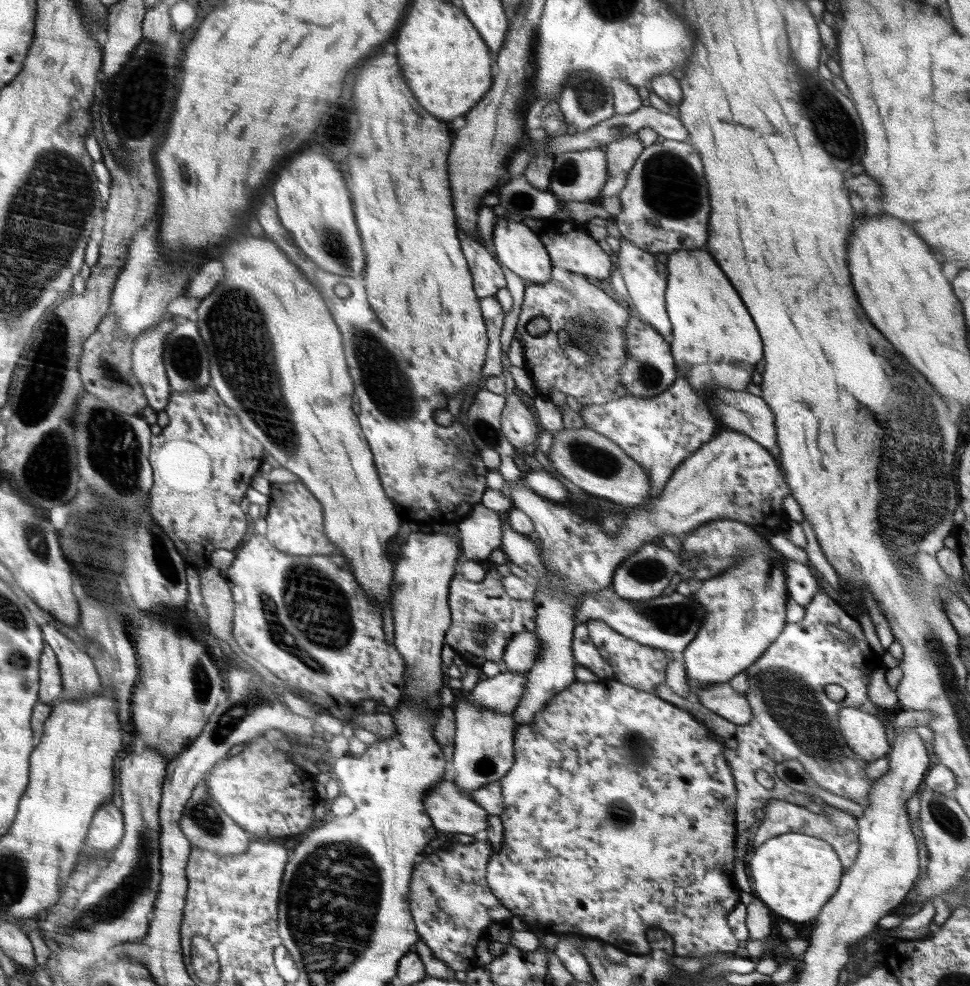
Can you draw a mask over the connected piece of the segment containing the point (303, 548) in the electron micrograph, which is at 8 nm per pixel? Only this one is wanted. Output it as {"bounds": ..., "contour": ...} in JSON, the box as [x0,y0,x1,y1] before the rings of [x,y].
{"bounds":[265,482,335,556],"contour":[[[302,482],[270,483],[269,498],[265,537],[274,548],[280,552],[304,556],[329,555],[335,552],[335,546],[324,534],[322,505]]]}

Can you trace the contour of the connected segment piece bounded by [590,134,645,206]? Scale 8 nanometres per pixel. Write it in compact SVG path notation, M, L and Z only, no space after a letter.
M630 134L630 136L618 137L618 139L610 141L603 148L607 160L607 181L601 196L590 202L598 206L601 206L604 198L617 196L624 188L630 169L634 166L645 146L636 134Z

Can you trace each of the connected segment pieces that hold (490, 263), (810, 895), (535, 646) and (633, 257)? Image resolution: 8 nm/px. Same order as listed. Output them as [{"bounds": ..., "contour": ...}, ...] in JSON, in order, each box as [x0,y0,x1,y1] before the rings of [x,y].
[{"bounds":[458,232,507,299],"contour":[[[460,232],[458,238],[462,244],[464,258],[468,260],[476,296],[479,299],[494,297],[500,288],[507,286],[501,265],[487,256],[484,242],[479,243],[474,236],[468,238],[464,236],[464,232]]]},{"bounds":[749,832,844,922],"contour":[[[800,832],[774,836],[753,853],[749,862],[754,886],[752,894],[789,922],[815,919],[839,888],[844,873],[839,856],[830,844]]]},{"bounds":[503,632,541,671],"contour":[[[525,632],[514,635],[506,645],[503,658],[506,671],[528,671],[540,656],[541,644],[538,635]]]},{"bounds":[614,237,672,338],"contour":[[[624,237],[619,238],[620,249],[614,254],[615,268],[620,269],[622,280],[630,295],[631,309],[644,322],[654,327],[656,331],[669,338],[672,333],[671,320],[666,310],[665,292],[667,287],[667,267],[658,262],[654,255],[638,248]]]}]

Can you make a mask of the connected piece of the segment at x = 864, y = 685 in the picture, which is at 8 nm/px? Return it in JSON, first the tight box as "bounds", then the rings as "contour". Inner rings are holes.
{"bounds":[723,585,890,834],"contour":[[[819,585],[818,592],[812,597],[812,600],[804,606],[804,618],[800,622],[787,622],[782,629],[779,637],[767,648],[767,651],[748,667],[748,678],[750,678],[750,687],[744,696],[749,702],[752,718],[745,725],[739,725],[737,732],[733,734],[738,747],[734,750],[726,748],[723,755],[729,764],[729,771],[734,777],[736,787],[735,820],[736,834],[747,832],[754,824],[757,824],[758,818],[754,812],[766,806],[769,800],[781,800],[795,805],[808,804],[809,801],[821,802],[815,794],[808,792],[798,792],[786,786],[775,773],[775,766],[779,762],[794,759],[803,764],[804,770],[810,773],[810,776],[822,787],[842,798],[857,802],[866,806],[869,801],[869,792],[874,780],[870,780],[865,773],[865,768],[870,764],[867,760],[854,754],[844,740],[840,727],[838,712],[842,708],[861,708],[864,712],[878,715],[883,718],[890,716],[888,710],[884,710],[872,703],[867,695],[868,683],[870,677],[878,668],[887,668],[883,666],[882,656],[872,651],[866,637],[860,627],[858,618],[853,617],[845,611],[839,604],[838,599],[823,590]],[[828,624],[839,626],[842,630],[850,632],[854,636],[854,642],[845,643],[836,639],[828,631]],[[828,684],[840,684],[846,690],[846,696],[839,702],[832,701],[826,697],[824,687]],[[756,770],[766,770],[774,780],[774,787],[766,789],[760,785],[754,777]]]}

